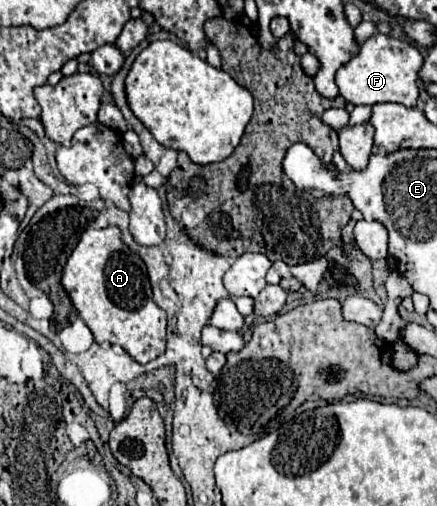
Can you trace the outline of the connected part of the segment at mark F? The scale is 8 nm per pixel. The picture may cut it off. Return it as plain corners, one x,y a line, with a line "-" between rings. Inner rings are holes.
375,34
365,42
361,42
359,52
337,70
335,82
341,96
353,106
361,106
361,104
373,106
381,102
415,106
419,98
419,88
417,88
419,68
421,68
421,54
415,44
401,42
385,34

